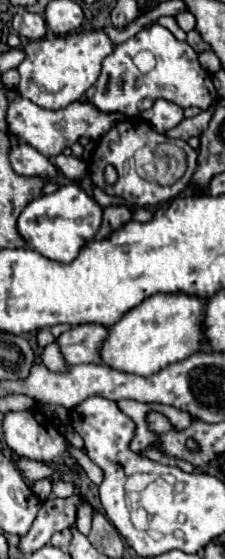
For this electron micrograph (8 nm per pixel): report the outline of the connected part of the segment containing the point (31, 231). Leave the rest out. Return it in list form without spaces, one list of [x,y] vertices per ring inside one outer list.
[[[69,183],[51,195],[33,199],[17,219],[17,231],[25,245],[47,259],[59,263],[71,263],[81,247],[91,241],[101,225],[103,209],[93,201],[77,183]]]

